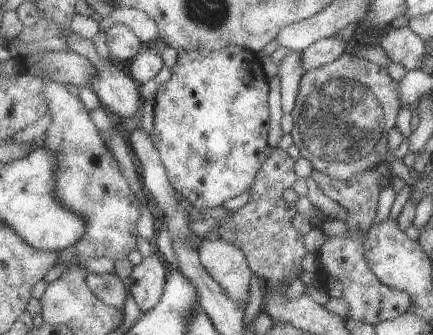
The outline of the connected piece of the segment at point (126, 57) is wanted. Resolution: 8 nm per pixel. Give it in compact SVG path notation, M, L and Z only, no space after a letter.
M118 24L107 32L112 60L126 67L146 46L127 24Z

